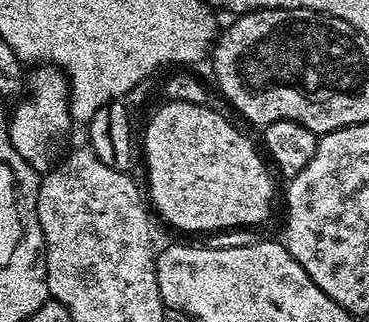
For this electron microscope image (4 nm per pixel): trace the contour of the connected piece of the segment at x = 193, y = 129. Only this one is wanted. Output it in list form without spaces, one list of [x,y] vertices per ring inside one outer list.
[[[166,101],[146,125],[149,200],[176,228],[190,233],[260,224],[274,201],[271,170],[263,161],[253,143],[214,107]]]

